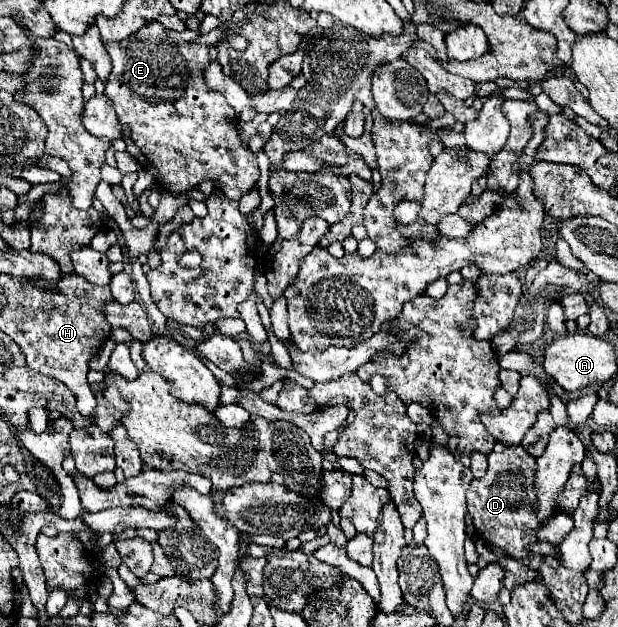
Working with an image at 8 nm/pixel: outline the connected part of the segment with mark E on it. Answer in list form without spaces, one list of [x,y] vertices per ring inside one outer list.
[[[158,22],[146,24],[122,42],[106,42],[104,46],[112,58],[112,74],[106,84],[106,94],[116,108],[126,152],[132,154],[164,190],[182,194],[204,180],[212,182],[214,188],[230,200],[240,200],[242,194],[252,190],[260,170],[254,154],[248,146],[244,146],[238,134],[238,118],[234,108],[226,102],[226,98],[222,98],[222,94],[210,90],[202,78],[202,72],[210,62],[210,46],[174,42],[168,38],[166,28]]]

